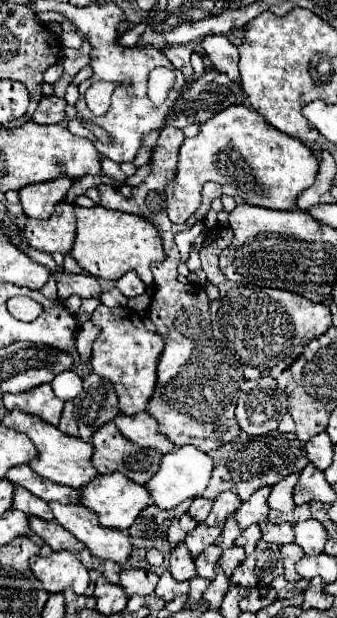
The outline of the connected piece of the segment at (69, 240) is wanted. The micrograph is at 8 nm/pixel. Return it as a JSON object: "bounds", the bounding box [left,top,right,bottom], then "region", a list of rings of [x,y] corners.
{"bounds":[23,201,75,253],"region":[[[63,201],[57,205],[53,217],[49,221],[33,221],[29,219],[23,227],[25,237],[29,239],[31,247],[47,251],[47,253],[69,253],[75,241],[75,213],[73,205]]]}

